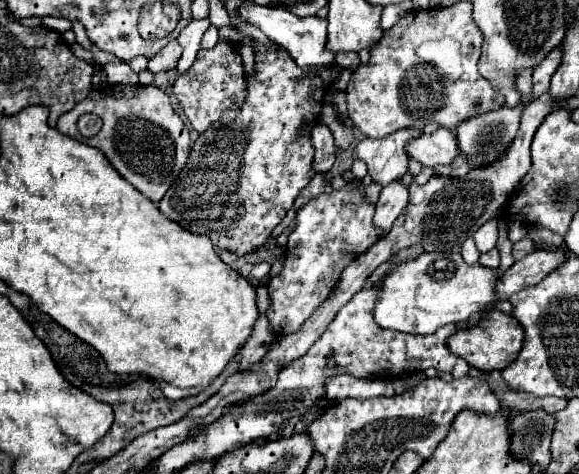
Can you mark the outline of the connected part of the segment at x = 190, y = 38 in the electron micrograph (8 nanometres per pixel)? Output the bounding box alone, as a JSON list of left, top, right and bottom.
[177,19,211,73]

